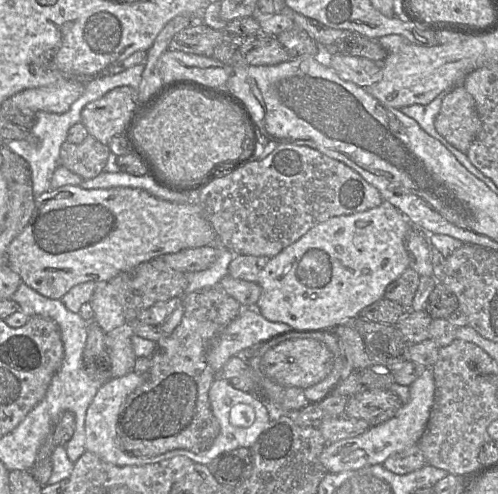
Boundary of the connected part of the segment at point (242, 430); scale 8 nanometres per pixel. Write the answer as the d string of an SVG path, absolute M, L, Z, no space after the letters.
M217 377L209 389L212 412L220 424L220 432L211 448L204 454L194 454L188 450L175 450L178 456L186 456L194 464L208 465L217 456L244 447L250 448L272 419L272 411L259 393L244 392L234 388L227 380Z

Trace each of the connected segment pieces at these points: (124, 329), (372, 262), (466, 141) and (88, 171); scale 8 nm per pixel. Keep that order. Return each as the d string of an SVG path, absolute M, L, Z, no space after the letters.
M127 324L106 333L106 347L111 361L113 379L133 370L136 356L132 347L133 332Z
M388 202L317 224L299 240L269 259L259 276L258 284L262 293L256 309L268 321L287 324L298 332L324 333L339 325L350 324L364 308L384 298L387 286L409 267L405 244L412 227L407 218Z
M463 83L453 87L445 96L435 119L437 132L456 149L467 154L481 127L472 95Z
M88 135L81 144L67 141L62 144L60 164L83 180L89 180L104 171L110 152L109 145L104 145Z

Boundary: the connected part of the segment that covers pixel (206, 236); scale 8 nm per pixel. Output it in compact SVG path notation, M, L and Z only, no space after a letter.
M65 185L36 198L29 222L9 245L8 266L21 277L22 283L39 294L61 300L78 284L107 283L144 262L183 249L212 245L216 240L217 233L203 215L200 205L162 200L139 188L84 189L80 185Z

